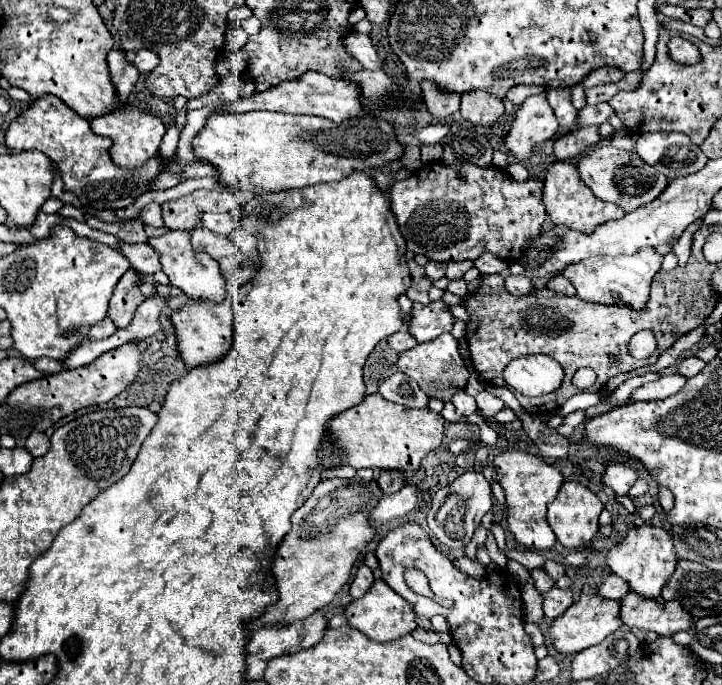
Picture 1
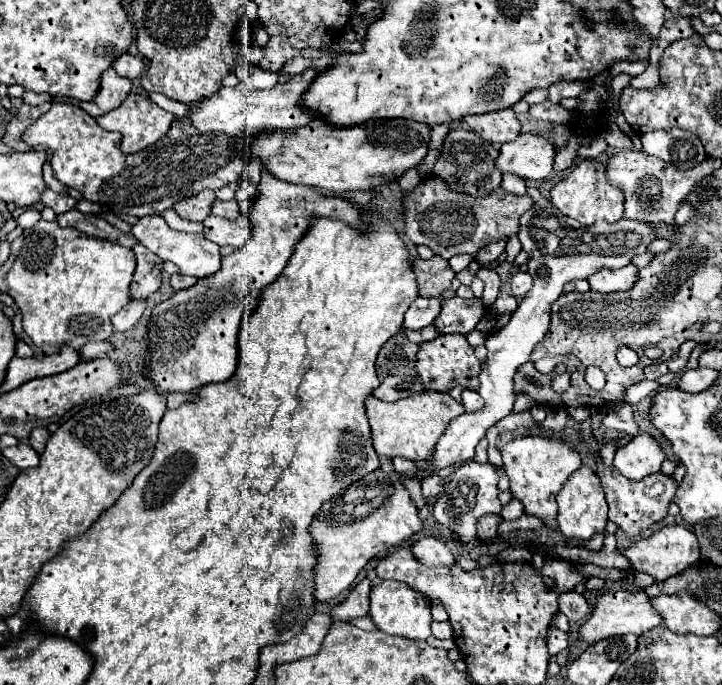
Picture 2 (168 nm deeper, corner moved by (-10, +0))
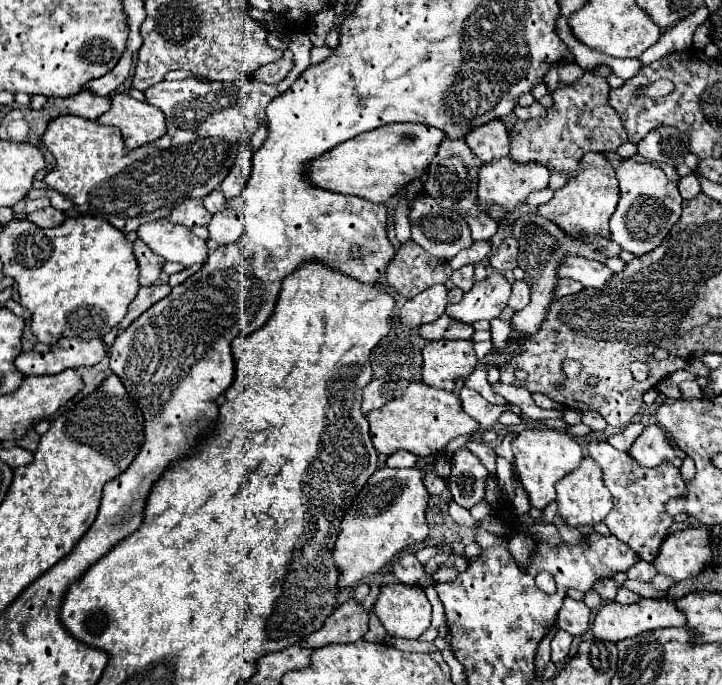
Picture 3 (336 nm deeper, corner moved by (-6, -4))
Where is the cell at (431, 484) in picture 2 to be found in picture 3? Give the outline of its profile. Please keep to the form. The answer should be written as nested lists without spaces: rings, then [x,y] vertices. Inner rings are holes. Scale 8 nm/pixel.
[[[430,475],[426,479],[426,489],[428,489],[430,495],[442,495],[444,489],[446,489],[446,481],[440,479],[440,477],[436,477],[436,475]]]

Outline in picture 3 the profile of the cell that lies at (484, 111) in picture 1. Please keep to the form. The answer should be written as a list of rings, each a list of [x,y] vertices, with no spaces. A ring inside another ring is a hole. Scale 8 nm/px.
[[[494,119],[482,127],[474,127],[474,131],[464,137],[464,141],[484,163],[510,153],[510,131],[506,129],[502,119]]]

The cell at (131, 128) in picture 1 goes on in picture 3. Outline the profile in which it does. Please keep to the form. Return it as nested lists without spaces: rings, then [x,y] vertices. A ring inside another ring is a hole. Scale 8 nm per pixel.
[[[128,93],[112,97],[112,107],[98,119],[100,125],[114,125],[124,135],[126,149],[142,147],[166,133],[166,117],[162,109],[136,101]]]

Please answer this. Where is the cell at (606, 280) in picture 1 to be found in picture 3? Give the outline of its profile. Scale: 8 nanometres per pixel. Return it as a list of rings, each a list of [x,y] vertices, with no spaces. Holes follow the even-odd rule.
[[[570,255],[570,257],[566,257],[566,261],[564,261],[564,265],[560,267],[558,275],[576,279],[576,281],[580,281],[584,287],[594,287],[594,289],[598,289],[598,287],[604,287],[604,285],[612,279],[614,271],[608,269],[606,265],[598,263],[598,261],[588,261],[588,259],[572,257],[572,255]]]

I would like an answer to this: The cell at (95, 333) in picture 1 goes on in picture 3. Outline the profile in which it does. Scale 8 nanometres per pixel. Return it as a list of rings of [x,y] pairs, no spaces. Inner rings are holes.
[[[150,285],[150,287],[140,287],[138,295],[134,297],[134,301],[128,307],[128,313],[124,315],[124,319],[118,323],[118,329],[126,329],[134,319],[138,319],[146,309],[150,309],[154,303],[158,303],[160,299],[164,299],[170,293],[168,285]]]

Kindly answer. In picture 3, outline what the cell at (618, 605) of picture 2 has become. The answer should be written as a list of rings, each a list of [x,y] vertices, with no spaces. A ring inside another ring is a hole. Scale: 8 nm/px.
[[[640,599],[638,603],[632,603],[632,605],[608,601],[596,613],[594,623],[592,623],[592,631],[594,631],[594,637],[598,637],[602,641],[614,641],[616,643],[616,641],[640,635],[644,631],[662,629],[662,627],[682,627],[682,625],[686,625],[686,617],[676,609],[674,603],[670,603],[666,599],[662,599],[662,601],[660,599]]]

